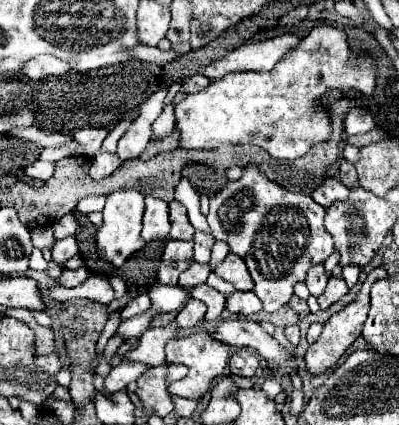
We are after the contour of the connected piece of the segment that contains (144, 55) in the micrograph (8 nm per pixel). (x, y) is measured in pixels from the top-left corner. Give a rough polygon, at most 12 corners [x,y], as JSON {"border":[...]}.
{"border":[[139,45],[133,57],[147,63],[165,65],[179,55],[169,49]]}

